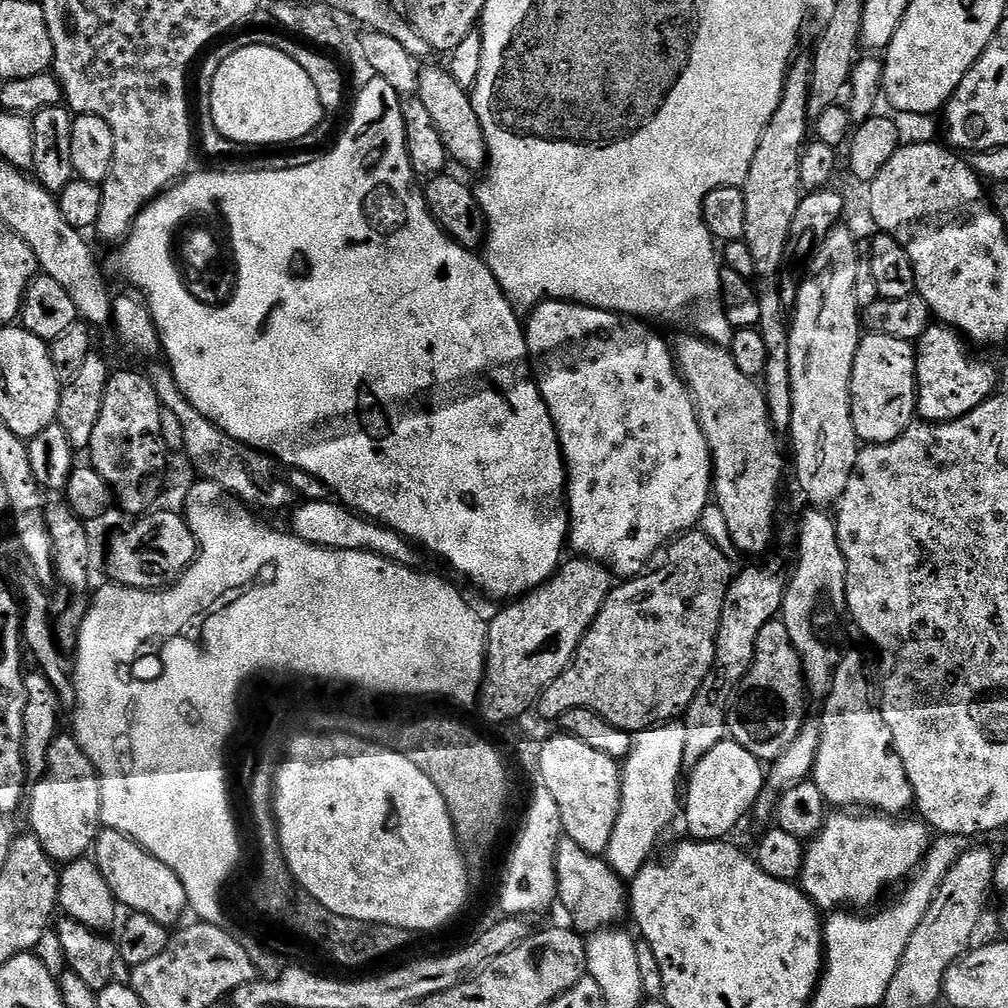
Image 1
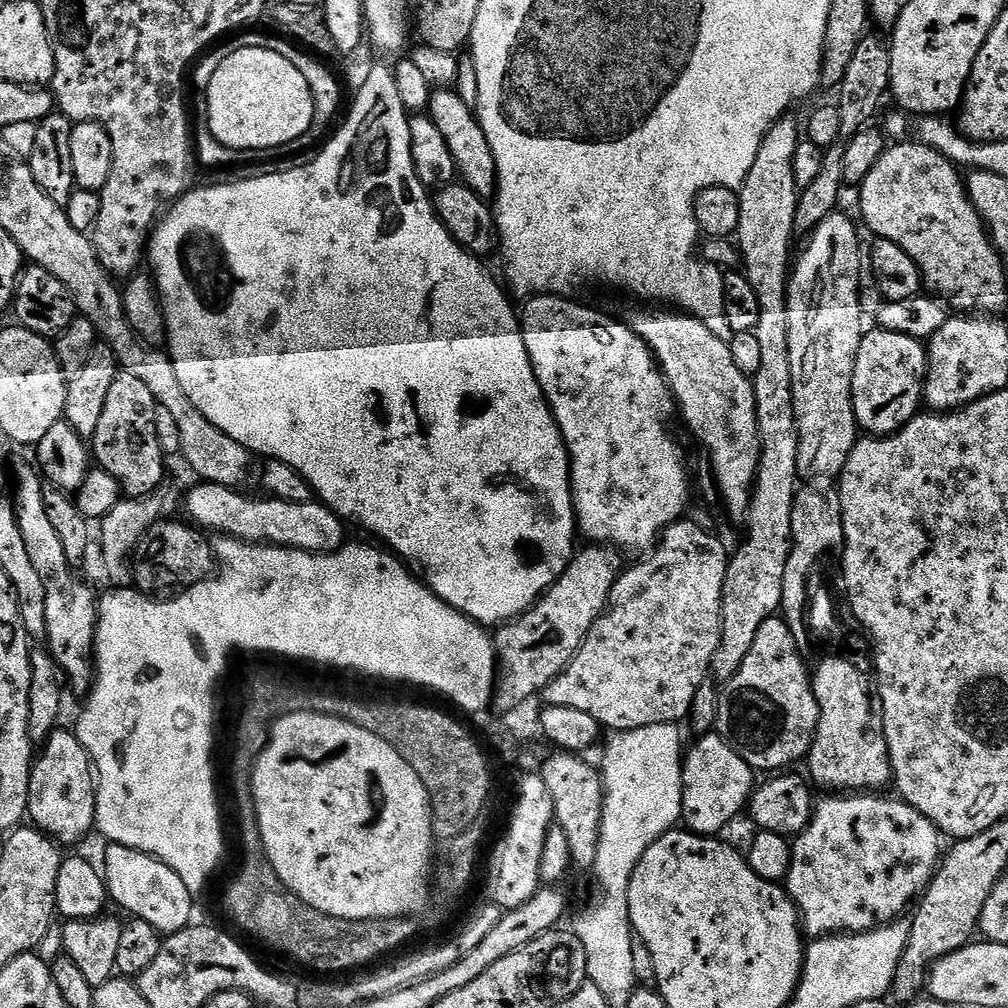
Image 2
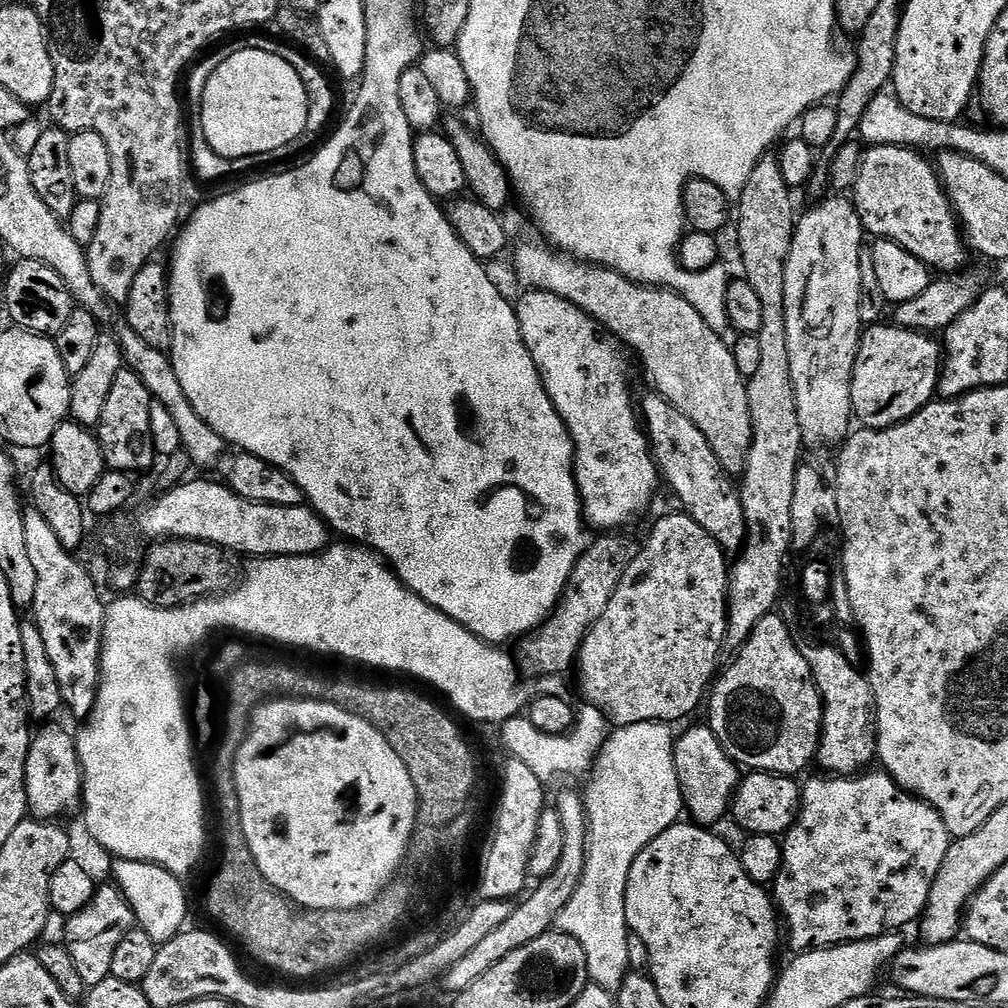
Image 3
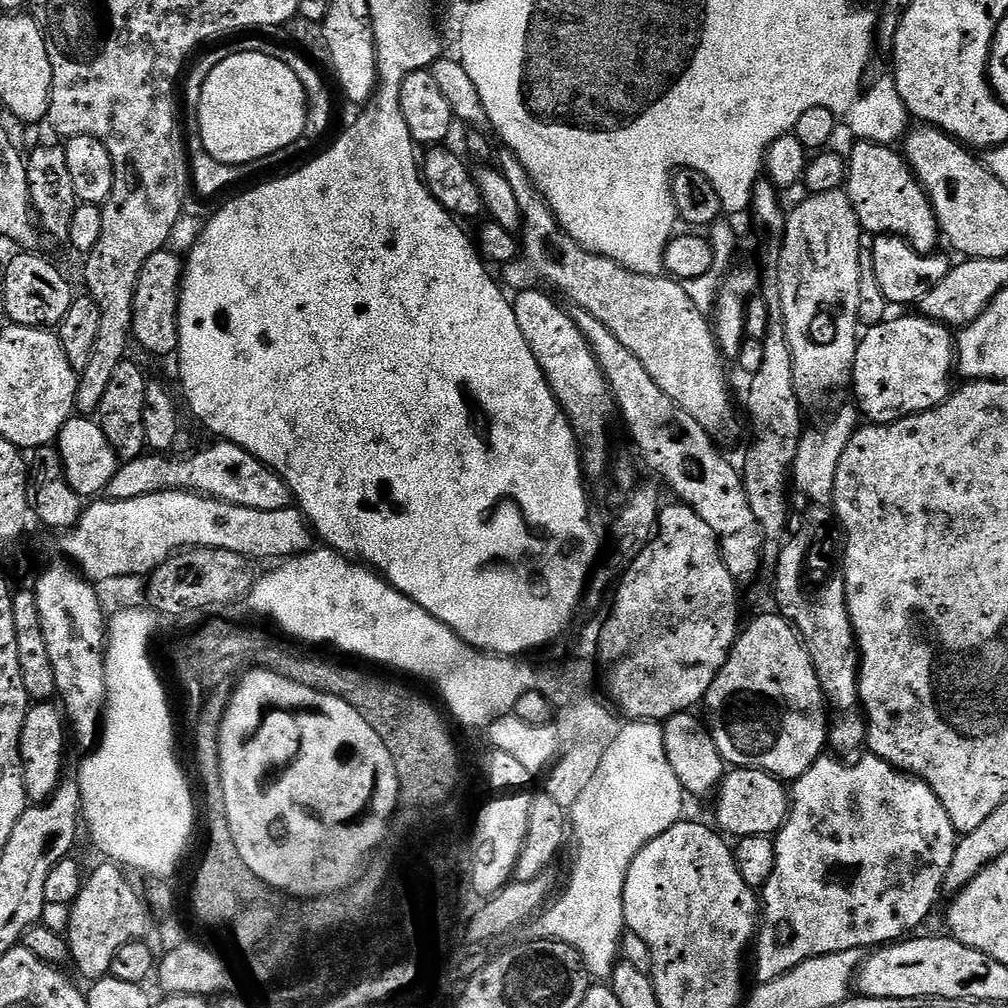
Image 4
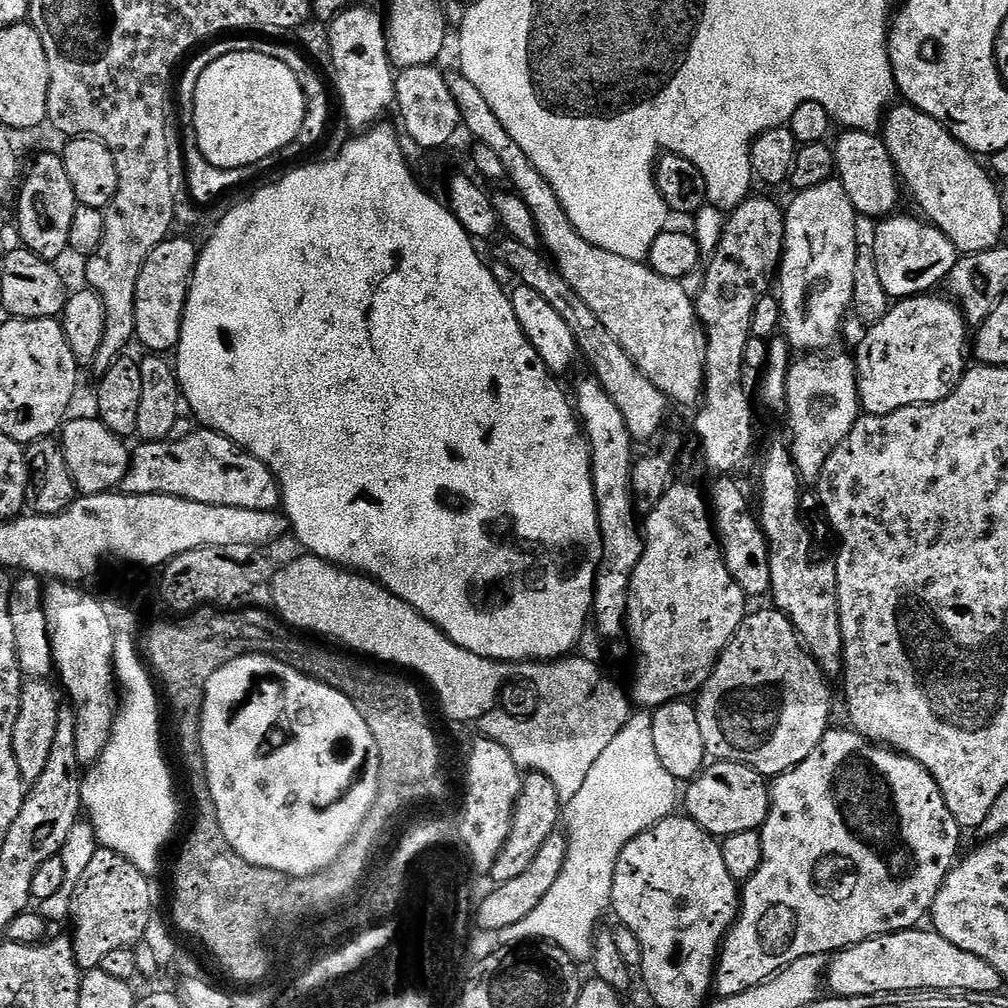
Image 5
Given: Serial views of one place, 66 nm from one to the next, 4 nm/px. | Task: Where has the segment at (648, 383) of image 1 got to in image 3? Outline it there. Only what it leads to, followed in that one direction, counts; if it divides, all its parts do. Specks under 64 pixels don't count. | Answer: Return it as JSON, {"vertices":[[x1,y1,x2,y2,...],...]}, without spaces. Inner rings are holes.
{"vertices":[[528,290,523,293,525,296,521,298,519,301,518,299,515,301,514,307,516,309,516,317,518,318,518,322,520,323,520,329,522,330,522,338,524,339,524,344,530,350,530,354,534,358,534,366,538,371,540,371,540,377,542,378,542,382,544,383,545,390,548,391,548,397,552,399,554,402,554,406,558,410,558,414,562,419,564,419,564,425,568,427,568,433,570,434,570,438,572,439,572,445,574,446,574,450,576,451,576,488,580,491,580,502,582,505,582,511,584,514,584,519,587,521,589,525,592,524,596,528,596,530,620,530,623,529,625,526,628,526,628,523,631,522,635,516,640,516,643,514,644,511,647,510,648,507,652,504,652,499,656,496,656,491,659,490,660,486,662,488,662,475,660,472,660,468,656,465,656,459,652,457,652,445,648,443,648,433,644,431,642,427,642,420,641,417,638,415,638,408,637,405,634,403,634,396,632,400,632,388,628,385,628,364,624,361,624,356,622,353,619,352,621,349,618,347,617,341,613,339,611,335,604,334,604,337,600,340,600,335,602,335,602,329,599,324,596,323,595,320,592,319,591,316,587,316,581,308,578,306,574,306,572,303,569,302,566,298,558,298,558,294,554,294,553,292,542,292,539,290]]}

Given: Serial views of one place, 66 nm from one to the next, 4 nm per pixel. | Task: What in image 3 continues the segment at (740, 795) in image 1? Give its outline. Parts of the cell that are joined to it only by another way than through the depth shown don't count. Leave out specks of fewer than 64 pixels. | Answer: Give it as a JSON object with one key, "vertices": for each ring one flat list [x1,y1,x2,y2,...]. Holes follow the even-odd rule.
{"vertices":[[706,724,688,729,681,737,675,739,675,772,678,774,680,790,684,796,685,809,695,823,703,828,713,827,723,815,731,809,732,798,742,774,739,765,726,754,718,742,712,728]]}

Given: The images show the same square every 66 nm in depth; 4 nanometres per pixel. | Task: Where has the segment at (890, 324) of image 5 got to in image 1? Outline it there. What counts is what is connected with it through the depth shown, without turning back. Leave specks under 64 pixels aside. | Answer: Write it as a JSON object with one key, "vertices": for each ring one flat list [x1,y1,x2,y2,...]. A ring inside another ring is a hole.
{"vertices":[[868,332,858,346,852,371,852,421,857,440,865,445,888,444,913,423,916,416,916,350,907,340,890,338,885,332]]}

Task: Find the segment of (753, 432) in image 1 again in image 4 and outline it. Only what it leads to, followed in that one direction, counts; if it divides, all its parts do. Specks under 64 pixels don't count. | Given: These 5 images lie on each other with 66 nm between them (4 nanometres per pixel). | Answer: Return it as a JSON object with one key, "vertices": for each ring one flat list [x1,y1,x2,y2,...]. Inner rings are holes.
{"vertices":[[501,147,499,152,500,173,518,197,518,210,522,210,524,223,522,258,503,269,503,283,509,289,520,290,525,285,535,285,532,283,537,276,553,284,569,300,569,305,586,310,586,314,594,314,626,350,631,350,638,362,646,366,654,383,668,397,674,398,676,405,686,410,694,422,713,434,730,431,736,420,736,408,732,405,732,392,724,373,726,360,716,345,716,333,712,331,709,317,694,306,683,283,664,274,643,276,631,272,610,258,585,250,562,230,526,166,522,166,508,148]]}

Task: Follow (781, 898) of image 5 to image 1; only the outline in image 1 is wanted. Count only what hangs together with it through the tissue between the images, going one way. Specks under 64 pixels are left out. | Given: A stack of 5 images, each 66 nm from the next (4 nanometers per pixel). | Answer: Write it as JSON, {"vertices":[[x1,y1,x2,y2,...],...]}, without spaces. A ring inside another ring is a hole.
{"vertices":[[833,811,820,833,807,841,799,887,821,910,868,910,879,905,880,895,895,884,903,885,928,855,928,825,916,818,908,819]]}

